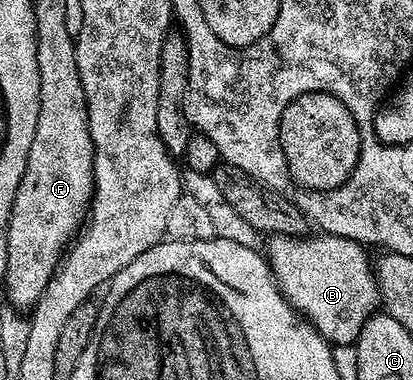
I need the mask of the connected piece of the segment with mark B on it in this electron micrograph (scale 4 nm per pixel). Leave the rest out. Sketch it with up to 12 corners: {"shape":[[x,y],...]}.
{"shape":[[272,235],[287,302],[328,343],[354,344],[381,303],[352,239]]}

